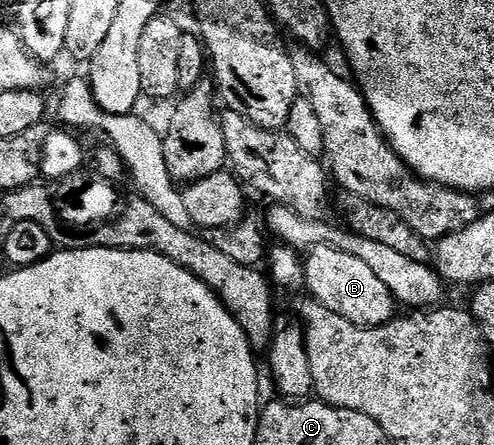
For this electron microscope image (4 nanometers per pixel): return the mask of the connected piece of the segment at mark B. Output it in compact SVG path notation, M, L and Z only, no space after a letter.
M314 247L304 259L304 286L315 302L359 327L382 327L398 315L396 298L366 261L337 247Z

